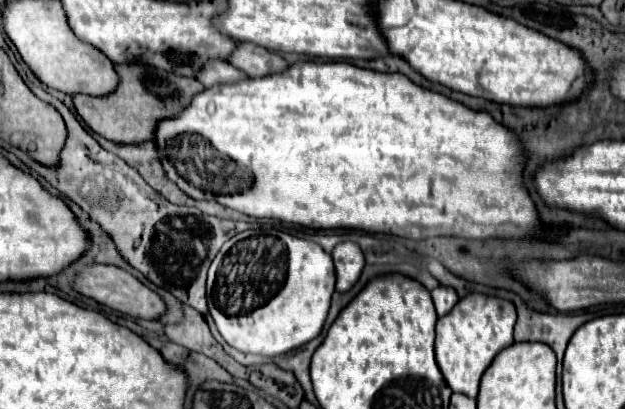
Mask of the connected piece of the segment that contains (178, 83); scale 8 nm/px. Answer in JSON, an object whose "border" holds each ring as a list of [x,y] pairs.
{"border":[[[123,63],[115,65],[119,75],[119,85],[113,93],[103,97],[91,95],[71,95],[71,101],[81,115],[81,119],[101,137],[119,141],[119,143],[137,143],[153,139],[153,125],[161,117],[171,117],[179,113],[185,105],[189,105],[191,97],[203,89],[197,79],[179,77],[169,71],[161,71],[157,67],[149,67],[143,63]]]}

